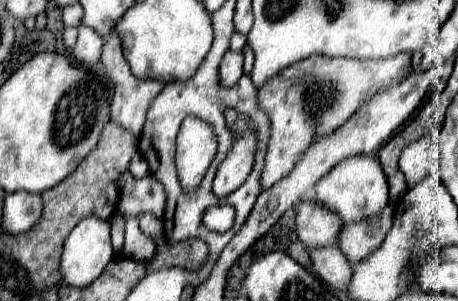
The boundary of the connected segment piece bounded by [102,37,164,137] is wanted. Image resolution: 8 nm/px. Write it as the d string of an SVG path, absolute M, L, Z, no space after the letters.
M110 37L106 41L104 51L102 51L102 63L106 67L108 77L114 81L114 97L112 97L114 111L112 111L112 121L114 123L120 123L120 127L124 127L132 135L140 137L142 127L144 127L144 119L146 119L146 111L148 111L152 99L156 99L156 95L160 95L160 91L164 89L164 83L154 81L154 79L144 79L144 81L142 79L136 79L130 73L130 65L126 63L126 59L122 55L122 47L120 47L118 37Z

